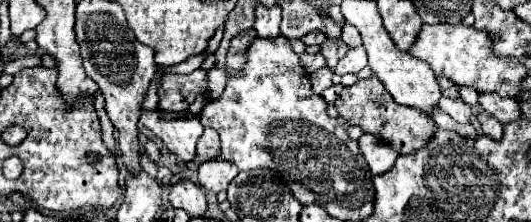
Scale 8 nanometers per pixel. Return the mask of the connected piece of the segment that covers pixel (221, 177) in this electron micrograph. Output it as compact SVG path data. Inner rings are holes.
M206 161L198 169L200 185L206 191L214 191L214 193L224 191L236 175L238 175L238 167L226 161Z

